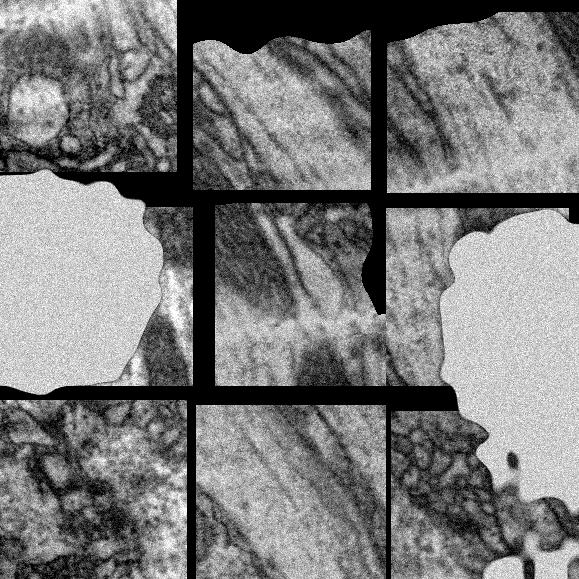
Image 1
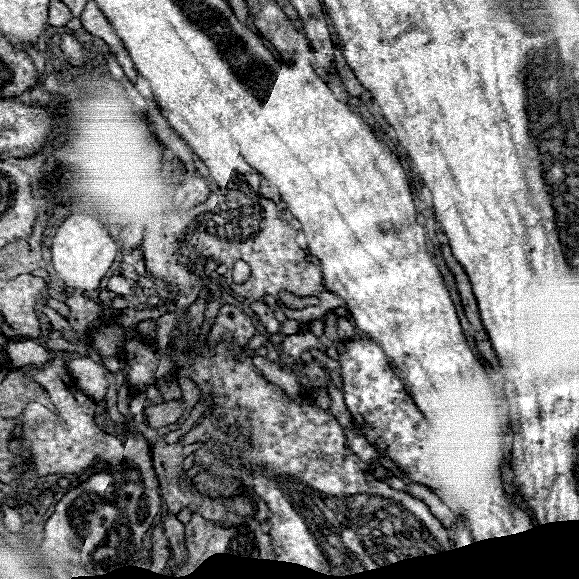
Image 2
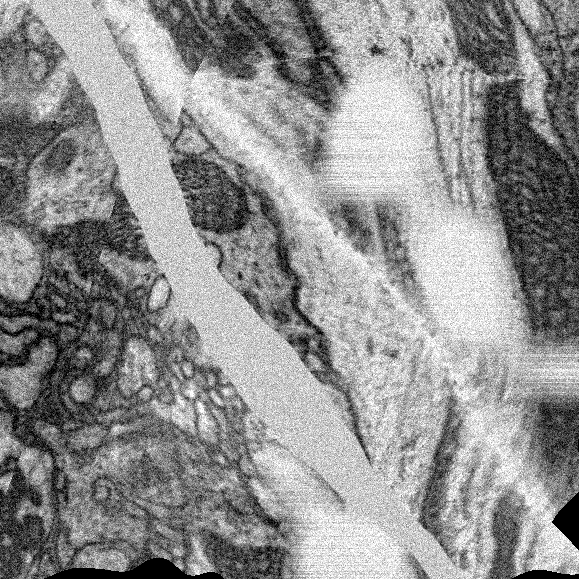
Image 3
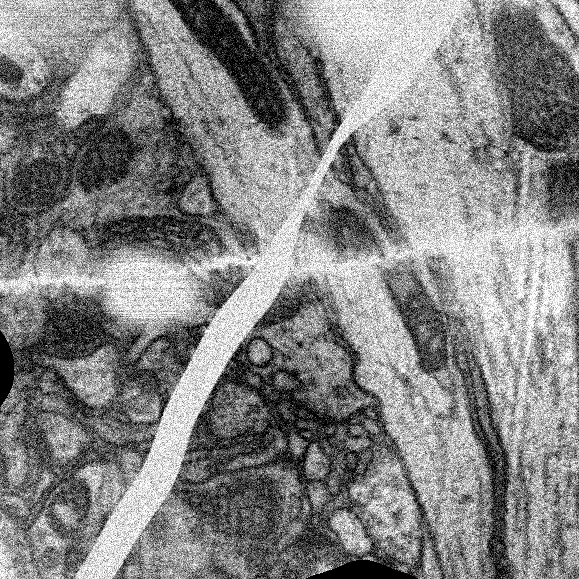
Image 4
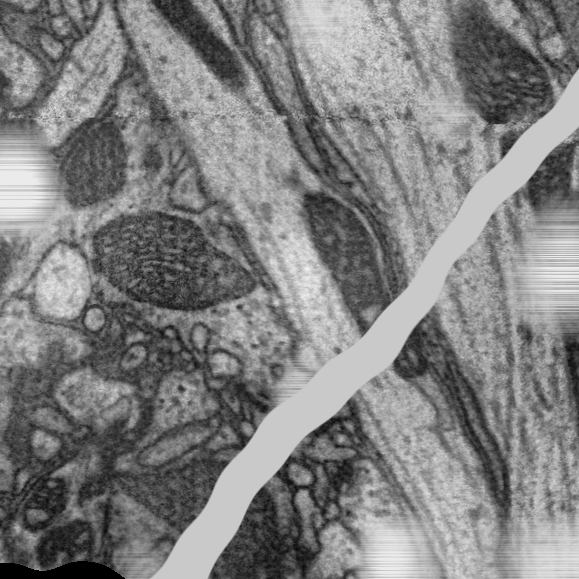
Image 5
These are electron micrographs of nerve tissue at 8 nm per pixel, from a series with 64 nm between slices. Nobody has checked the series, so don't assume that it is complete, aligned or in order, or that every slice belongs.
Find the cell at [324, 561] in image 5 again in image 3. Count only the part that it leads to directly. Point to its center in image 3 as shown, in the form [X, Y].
[267, 499]

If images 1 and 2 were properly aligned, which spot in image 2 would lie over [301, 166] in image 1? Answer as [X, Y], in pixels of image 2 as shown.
[180, 89]

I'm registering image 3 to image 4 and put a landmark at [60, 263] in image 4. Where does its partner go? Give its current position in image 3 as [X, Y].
[7, 263]

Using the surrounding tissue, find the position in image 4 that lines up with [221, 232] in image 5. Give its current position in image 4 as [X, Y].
[238, 240]

